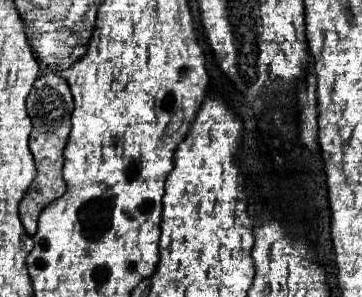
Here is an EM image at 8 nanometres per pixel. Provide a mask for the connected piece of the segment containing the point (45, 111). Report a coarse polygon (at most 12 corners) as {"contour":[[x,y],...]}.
{"contour":[[40,75],[26,99],[36,177],[20,201],[38,213],[66,191],[62,151],[74,107],[68,83]]}

